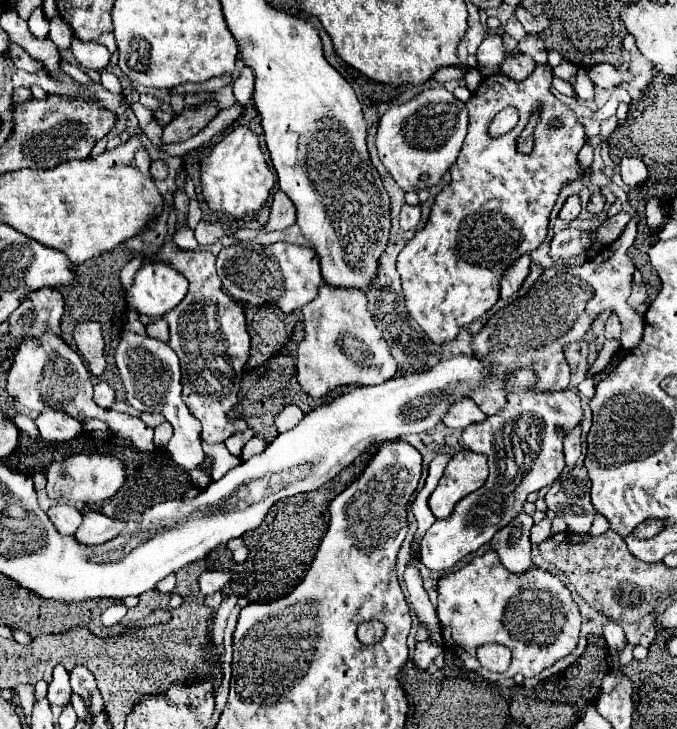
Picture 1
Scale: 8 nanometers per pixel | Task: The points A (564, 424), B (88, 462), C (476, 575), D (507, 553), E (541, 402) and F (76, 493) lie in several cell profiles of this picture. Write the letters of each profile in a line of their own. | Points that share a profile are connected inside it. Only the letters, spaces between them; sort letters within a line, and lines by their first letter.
A E
B F
C
D

